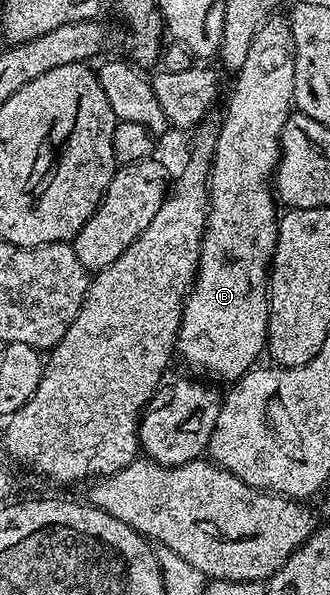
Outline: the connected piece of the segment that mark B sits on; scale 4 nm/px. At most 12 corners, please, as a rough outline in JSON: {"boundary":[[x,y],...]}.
{"boundary":[[287,17],[254,36],[220,118],[200,266],[174,347],[240,378],[268,345],[294,110]]}

